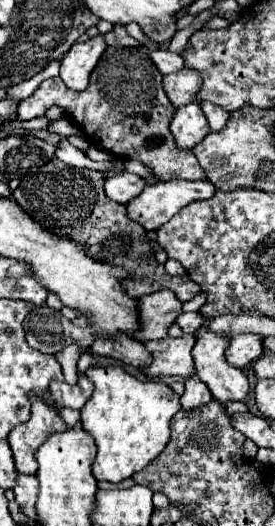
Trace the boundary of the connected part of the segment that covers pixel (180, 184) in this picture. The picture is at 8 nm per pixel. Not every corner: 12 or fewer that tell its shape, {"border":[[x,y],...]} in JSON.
{"border":[[158,181],[128,205],[128,217],[158,229],[186,203],[214,195],[210,181]]}

